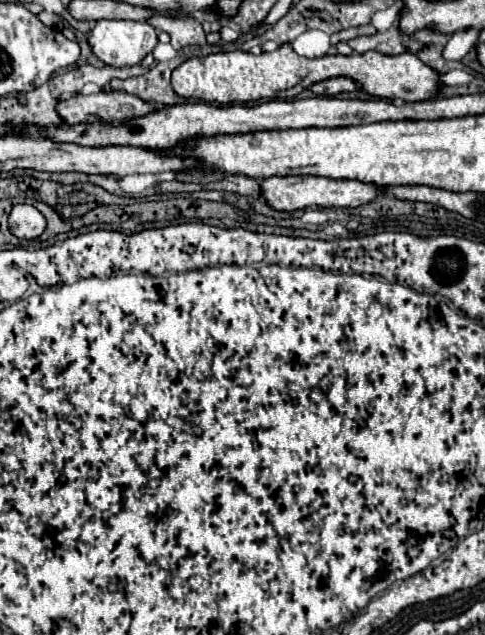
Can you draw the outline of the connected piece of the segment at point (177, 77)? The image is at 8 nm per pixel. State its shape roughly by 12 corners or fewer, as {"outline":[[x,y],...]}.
{"outline":[[291,45],[181,63],[177,95],[231,105],[293,97],[333,77],[425,101],[439,73],[413,53],[325,55]]}

